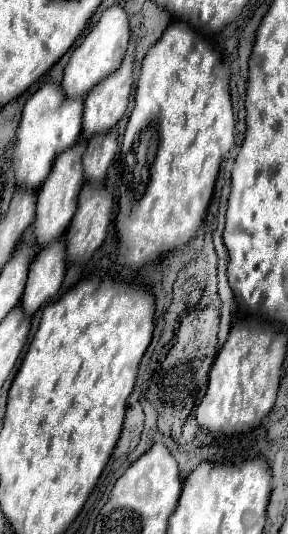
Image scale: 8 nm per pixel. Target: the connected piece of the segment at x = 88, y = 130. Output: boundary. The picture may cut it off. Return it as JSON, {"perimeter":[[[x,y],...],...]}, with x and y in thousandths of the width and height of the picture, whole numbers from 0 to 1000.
{"perimeter":[[[469,64],[448,82],[441,105],[420,127],[344,154],[309,180],[295,184],[288,206],[288,255],[316,258],[330,251],[365,251],[385,243],[434,213],[455,176],[455,142],[462,142],[462,97],[469,97]]]}

